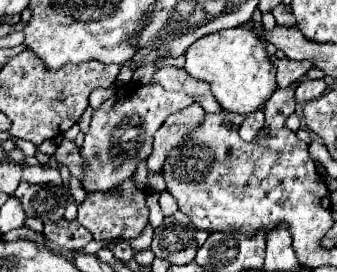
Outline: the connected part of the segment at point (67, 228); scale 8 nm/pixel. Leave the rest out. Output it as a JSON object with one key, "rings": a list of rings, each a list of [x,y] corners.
{"rings":[[[60,220],[60,222],[44,222],[44,236],[48,242],[60,250],[80,250],[92,240],[92,232],[80,226],[76,220]]]}

